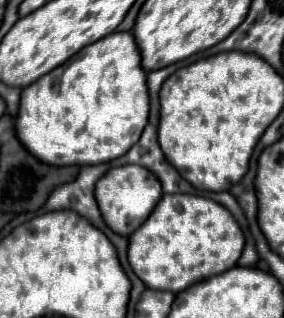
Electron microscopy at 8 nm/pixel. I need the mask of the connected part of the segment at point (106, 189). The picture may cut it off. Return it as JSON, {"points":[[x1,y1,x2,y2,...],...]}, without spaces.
{"points":[[123,165,109,169,95,185,95,201,99,205,103,221,113,233,125,237,131,235,149,217,149,211,153,211,161,195,163,193,161,193,161,185,157,183,157,177,149,175,145,167,137,167,137,165]]}

